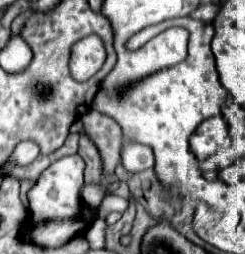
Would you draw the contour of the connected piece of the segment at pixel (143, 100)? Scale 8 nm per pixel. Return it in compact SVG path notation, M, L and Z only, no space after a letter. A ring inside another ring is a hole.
M181 17L173 21L163 21L161 25L145 27L139 33L135 33L129 41L149 41L151 37L169 27L185 27L189 31L187 59L175 67L151 75L149 79L137 81L137 85L131 85L123 95L109 97L99 93L95 97L97 111L111 115L121 125L125 137L129 137L131 141L153 147L155 171L163 185L171 187L175 183L181 191L185 191L185 197L193 201L203 199L211 207L221 209L219 197L223 197L223 191L213 187L213 181L203 179L203 173L199 171L199 161L189 153L189 135L191 129L195 129L195 123L219 115L221 101L229 97L229 93L221 87L215 71L215 59L211 51L213 25L205 21L195 21L191 17Z

